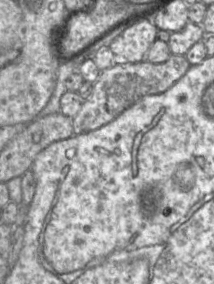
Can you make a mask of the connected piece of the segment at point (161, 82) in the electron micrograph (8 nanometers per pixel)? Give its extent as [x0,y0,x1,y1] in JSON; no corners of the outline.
[72,53,190,134]

